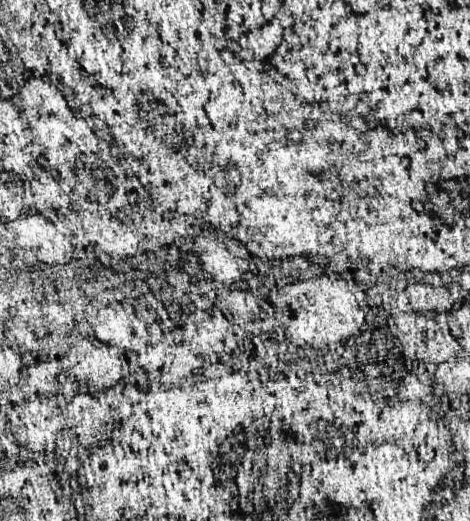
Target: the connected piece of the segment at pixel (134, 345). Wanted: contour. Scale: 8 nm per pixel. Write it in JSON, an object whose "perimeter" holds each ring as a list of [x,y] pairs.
{"perimeter":[[[123,307],[101,308],[93,320],[95,338],[101,344],[137,350],[147,342],[147,328],[134,312],[128,312]]]}

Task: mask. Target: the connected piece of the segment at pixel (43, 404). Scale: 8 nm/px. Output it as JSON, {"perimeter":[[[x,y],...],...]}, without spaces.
{"perimeter":[[[27,396],[17,400],[9,410],[9,428],[19,446],[31,452],[51,452],[61,432],[61,416],[45,396]]]}

